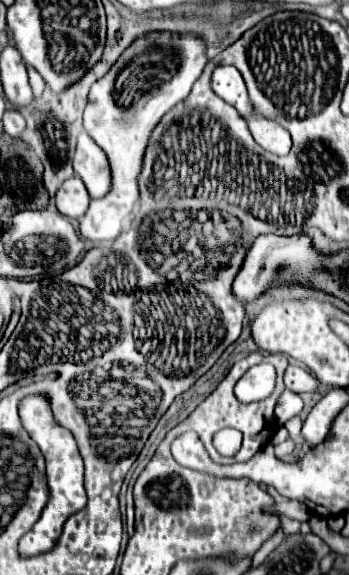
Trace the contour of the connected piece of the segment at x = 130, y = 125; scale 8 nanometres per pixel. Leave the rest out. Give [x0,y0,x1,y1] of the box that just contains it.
[79,33,207,243]

